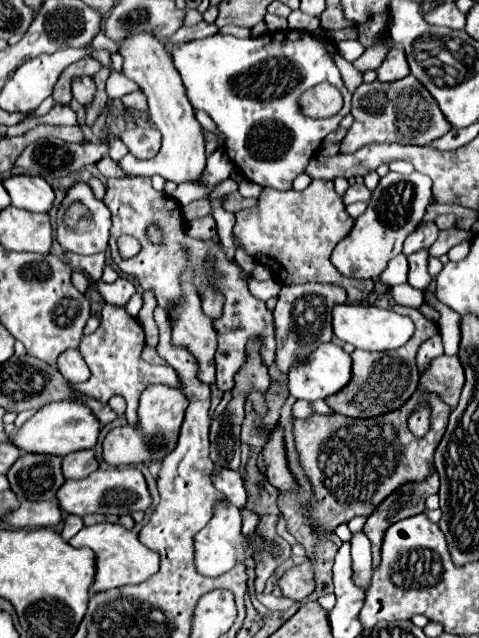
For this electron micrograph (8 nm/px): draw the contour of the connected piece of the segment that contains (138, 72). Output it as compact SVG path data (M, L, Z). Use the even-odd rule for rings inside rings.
M141 32L137 36L129 36L119 42L119 54L123 56L123 74L139 84L149 102L149 118L155 128L163 134L163 146L155 158L137 160L127 154L119 166L131 176L163 176L169 182L183 184L193 182L201 184L201 176L205 172L205 140L201 132L201 124L195 120L195 110L185 96L185 88L181 84L181 76L173 66L171 56L165 52L165 42L159 42L151 32Z

